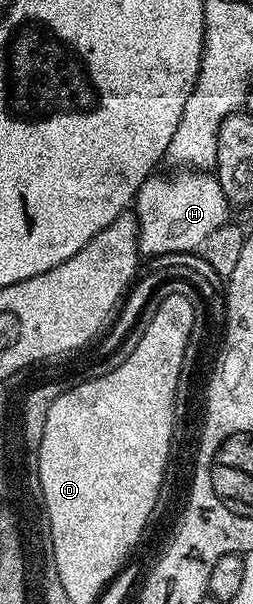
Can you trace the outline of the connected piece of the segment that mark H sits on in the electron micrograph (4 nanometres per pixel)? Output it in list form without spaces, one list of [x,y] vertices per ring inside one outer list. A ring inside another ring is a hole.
[[[188,169],[183,173],[172,173],[176,175],[160,174],[152,174],[140,186],[134,200],[134,218],[136,226],[140,228],[140,254],[147,257],[147,255],[172,255],[175,251],[195,252],[202,245],[202,241],[206,241],[206,236],[226,221],[226,215],[224,215],[226,200],[220,180],[215,174],[195,169]]]

